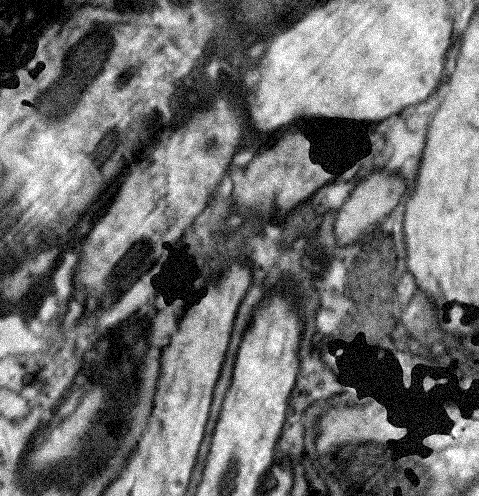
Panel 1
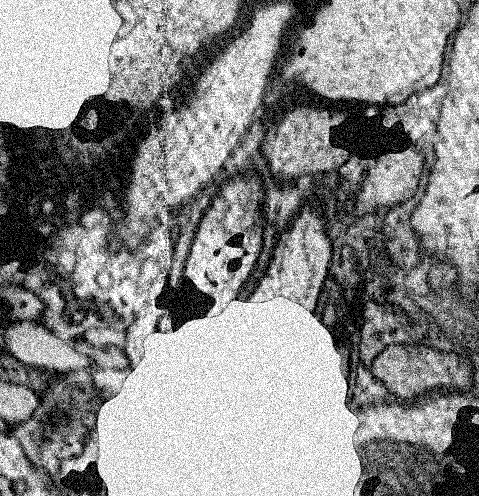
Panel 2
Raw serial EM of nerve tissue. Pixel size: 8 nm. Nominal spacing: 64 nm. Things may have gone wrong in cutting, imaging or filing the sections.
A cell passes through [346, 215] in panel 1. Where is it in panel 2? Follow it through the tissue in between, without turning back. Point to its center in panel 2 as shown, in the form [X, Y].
[395, 178]

